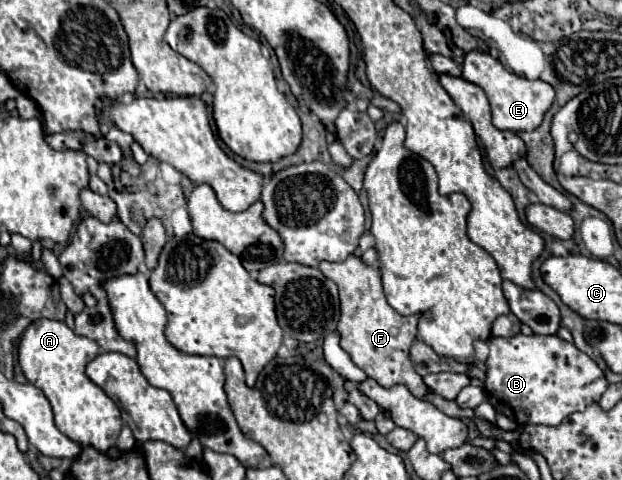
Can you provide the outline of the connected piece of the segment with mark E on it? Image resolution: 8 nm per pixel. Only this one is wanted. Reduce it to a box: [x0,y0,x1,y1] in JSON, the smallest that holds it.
[462,51,554,133]

